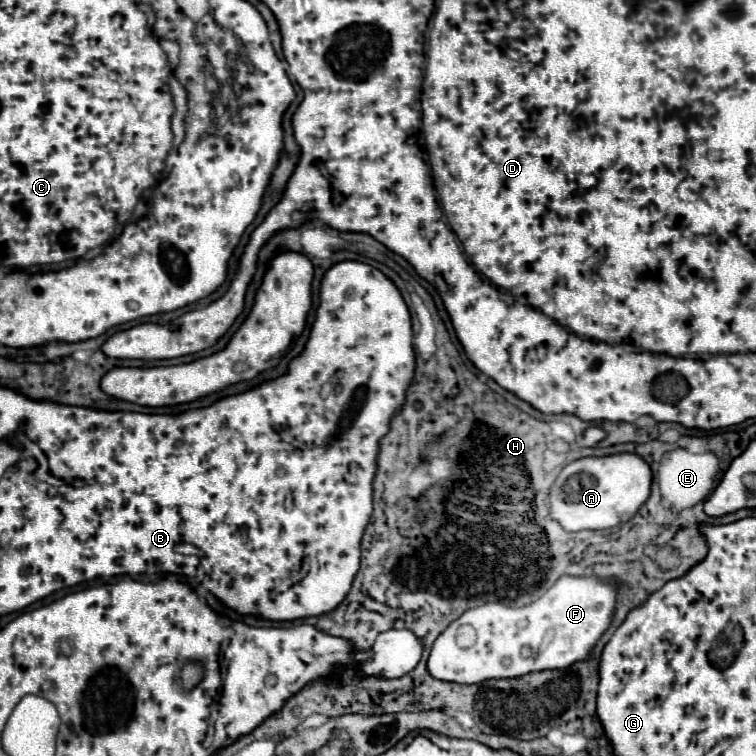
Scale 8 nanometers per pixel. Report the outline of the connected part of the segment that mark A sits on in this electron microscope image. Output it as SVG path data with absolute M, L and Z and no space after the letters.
M633 453L585 457L563 467L549 493L549 517L565 531L601 531L629 521L649 499L651 469Z

